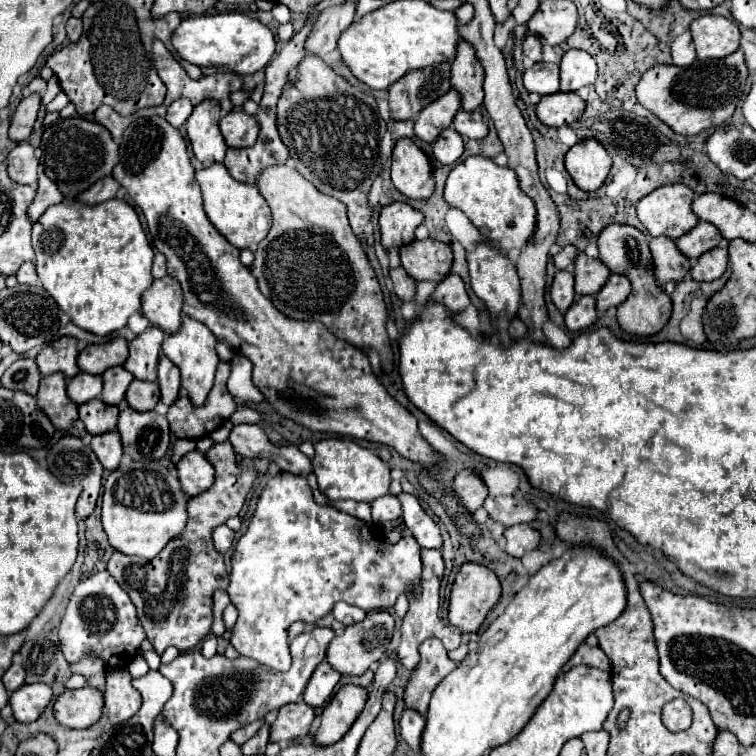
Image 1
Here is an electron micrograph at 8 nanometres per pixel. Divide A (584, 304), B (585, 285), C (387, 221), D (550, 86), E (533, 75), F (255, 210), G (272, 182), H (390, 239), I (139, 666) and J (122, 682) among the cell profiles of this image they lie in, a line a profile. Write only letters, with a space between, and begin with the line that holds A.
A
B
C H
D E
F
G
I
J

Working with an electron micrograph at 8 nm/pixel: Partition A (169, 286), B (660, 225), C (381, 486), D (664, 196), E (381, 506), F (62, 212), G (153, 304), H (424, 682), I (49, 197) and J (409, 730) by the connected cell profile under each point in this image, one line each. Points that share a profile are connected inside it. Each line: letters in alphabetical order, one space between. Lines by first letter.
A G
B D
C
E
F
H
I
J

